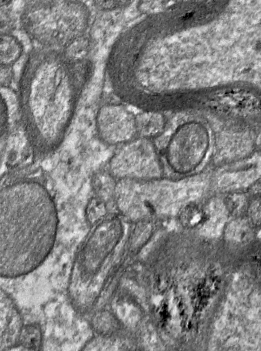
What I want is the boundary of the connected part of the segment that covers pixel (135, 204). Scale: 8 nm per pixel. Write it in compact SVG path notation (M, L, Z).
M212 168L179 180L168 178L140 180L117 179L114 197L117 210L131 223L142 221L174 221L179 213L190 204L203 204L211 195Z

